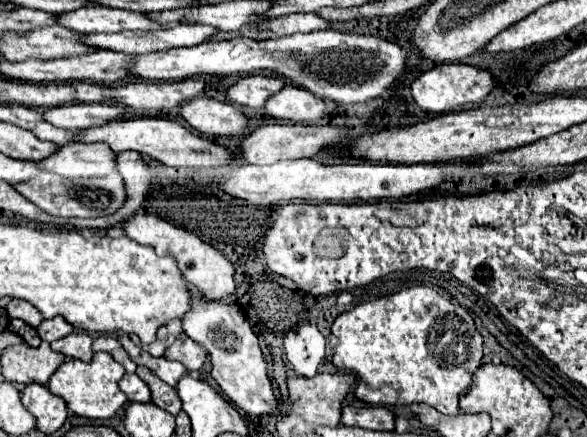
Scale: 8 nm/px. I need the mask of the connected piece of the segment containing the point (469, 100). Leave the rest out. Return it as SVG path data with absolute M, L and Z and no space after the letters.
M438 64L432 70L420 74L414 82L412 82L412 98L414 102L428 112L452 112L456 106L462 104L478 104L486 98L486 94L492 90L494 80L492 74L486 70L480 70L476 66L468 66L468 64Z

